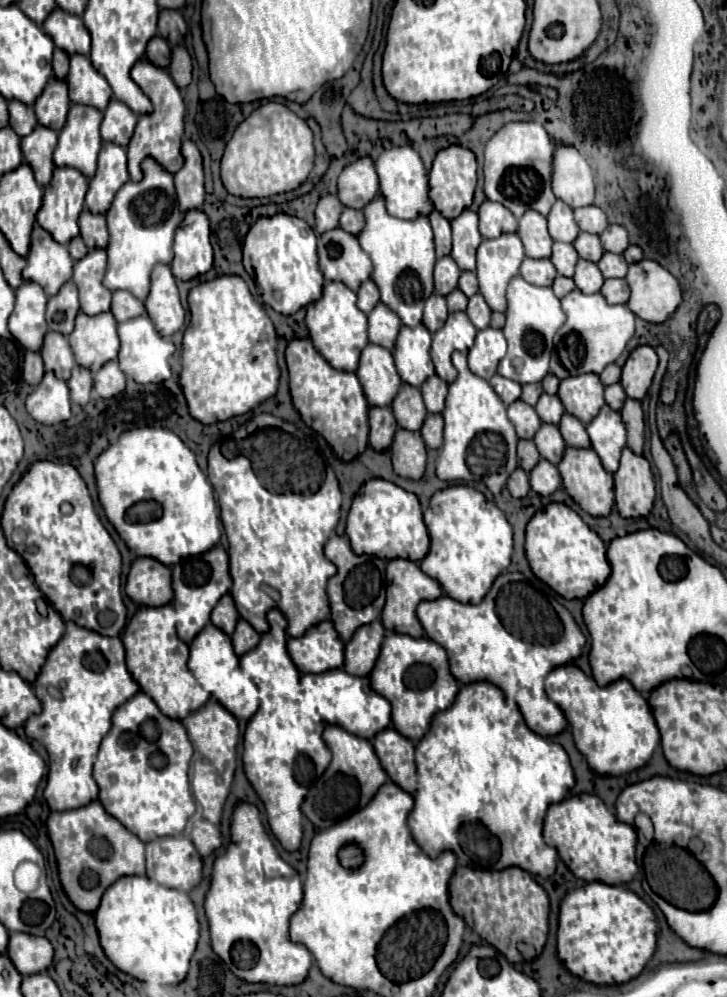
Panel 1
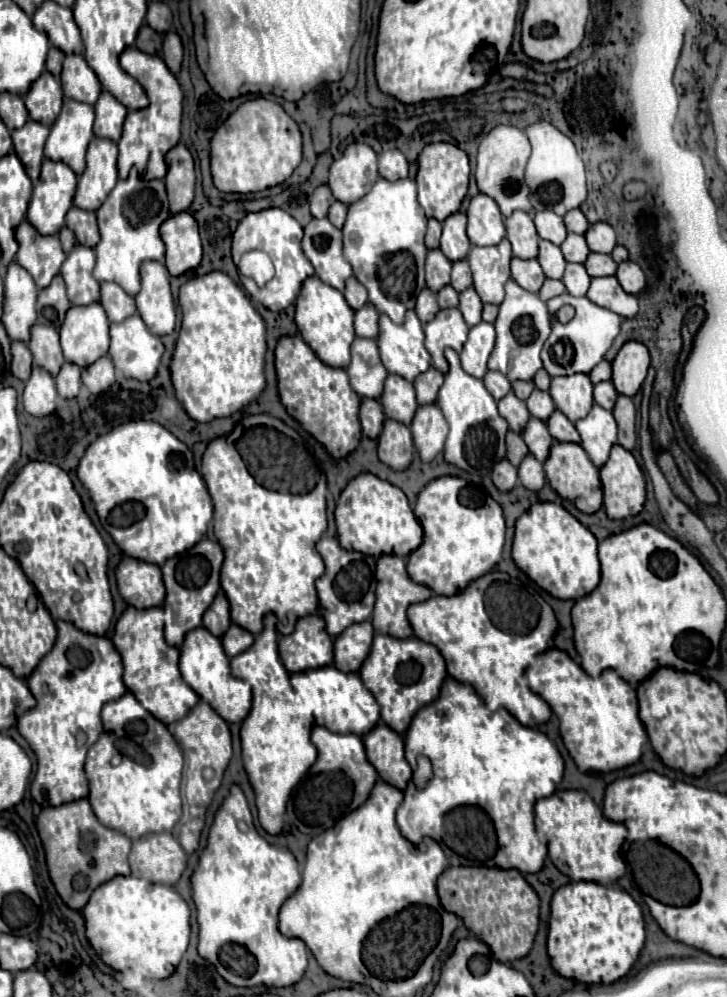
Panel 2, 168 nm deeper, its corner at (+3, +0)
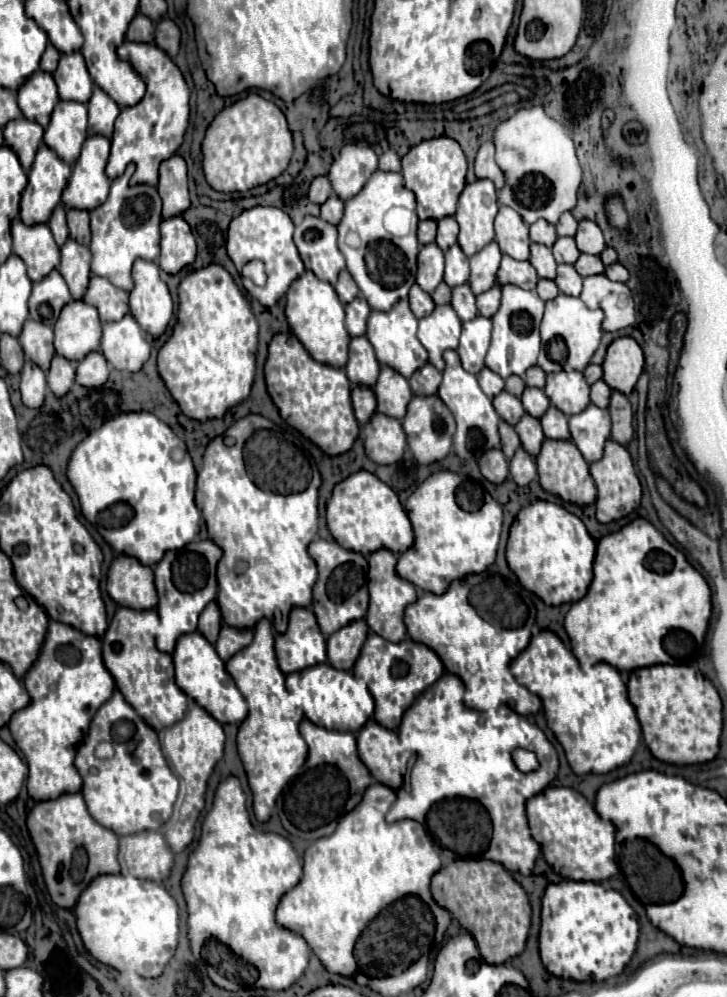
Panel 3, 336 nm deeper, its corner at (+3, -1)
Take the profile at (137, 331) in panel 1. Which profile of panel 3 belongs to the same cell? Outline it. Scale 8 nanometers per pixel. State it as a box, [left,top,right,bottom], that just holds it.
[101,313,151,373]

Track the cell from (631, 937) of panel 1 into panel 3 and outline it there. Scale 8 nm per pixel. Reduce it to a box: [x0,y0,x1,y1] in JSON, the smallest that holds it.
[539,881,639,981]

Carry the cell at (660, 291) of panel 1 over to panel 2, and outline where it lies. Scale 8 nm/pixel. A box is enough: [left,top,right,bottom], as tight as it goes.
[615,260,645,294]

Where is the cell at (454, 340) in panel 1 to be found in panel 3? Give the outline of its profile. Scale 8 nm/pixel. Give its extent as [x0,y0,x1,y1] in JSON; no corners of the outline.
[417,305,461,371]

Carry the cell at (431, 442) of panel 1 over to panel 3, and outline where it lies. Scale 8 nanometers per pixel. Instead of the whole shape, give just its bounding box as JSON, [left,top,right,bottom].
[403,395,455,465]

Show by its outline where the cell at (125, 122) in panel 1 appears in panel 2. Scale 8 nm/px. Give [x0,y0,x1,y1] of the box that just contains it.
[93,90,127,142]

